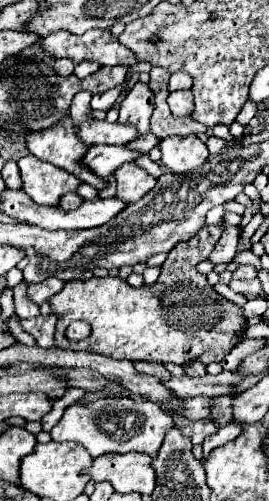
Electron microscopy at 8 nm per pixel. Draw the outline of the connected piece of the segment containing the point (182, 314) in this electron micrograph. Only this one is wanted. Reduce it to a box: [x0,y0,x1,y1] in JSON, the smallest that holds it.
[49,225,245,365]

